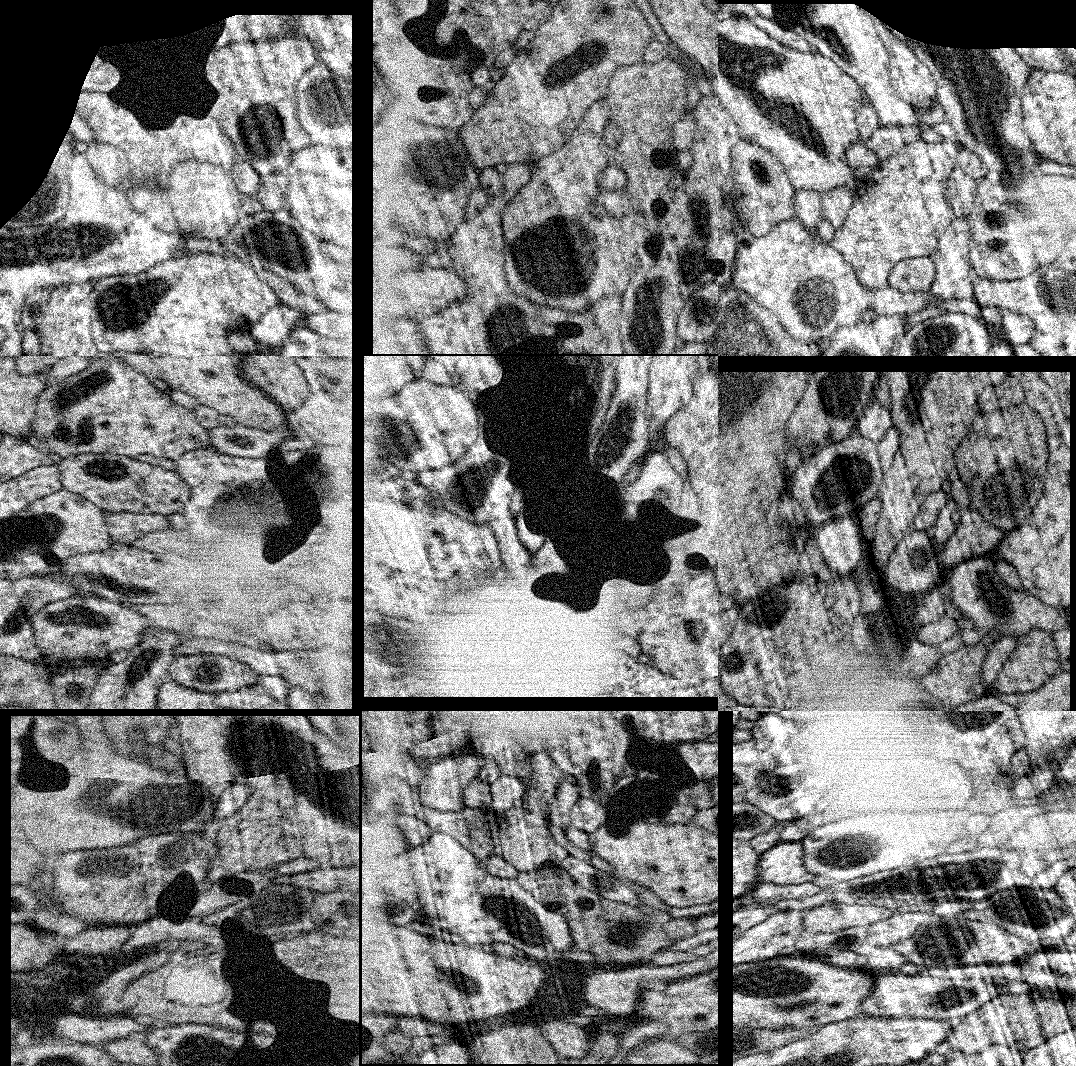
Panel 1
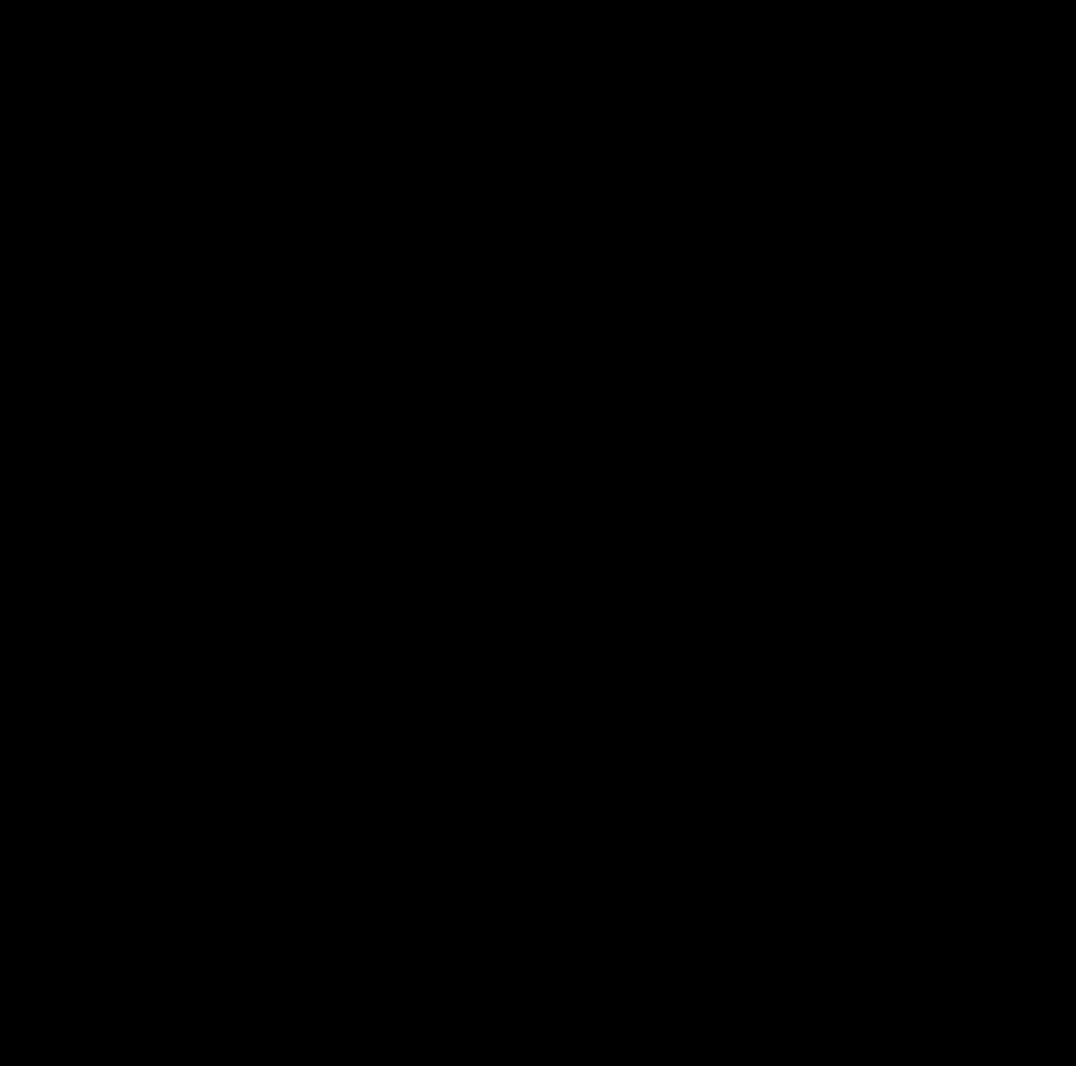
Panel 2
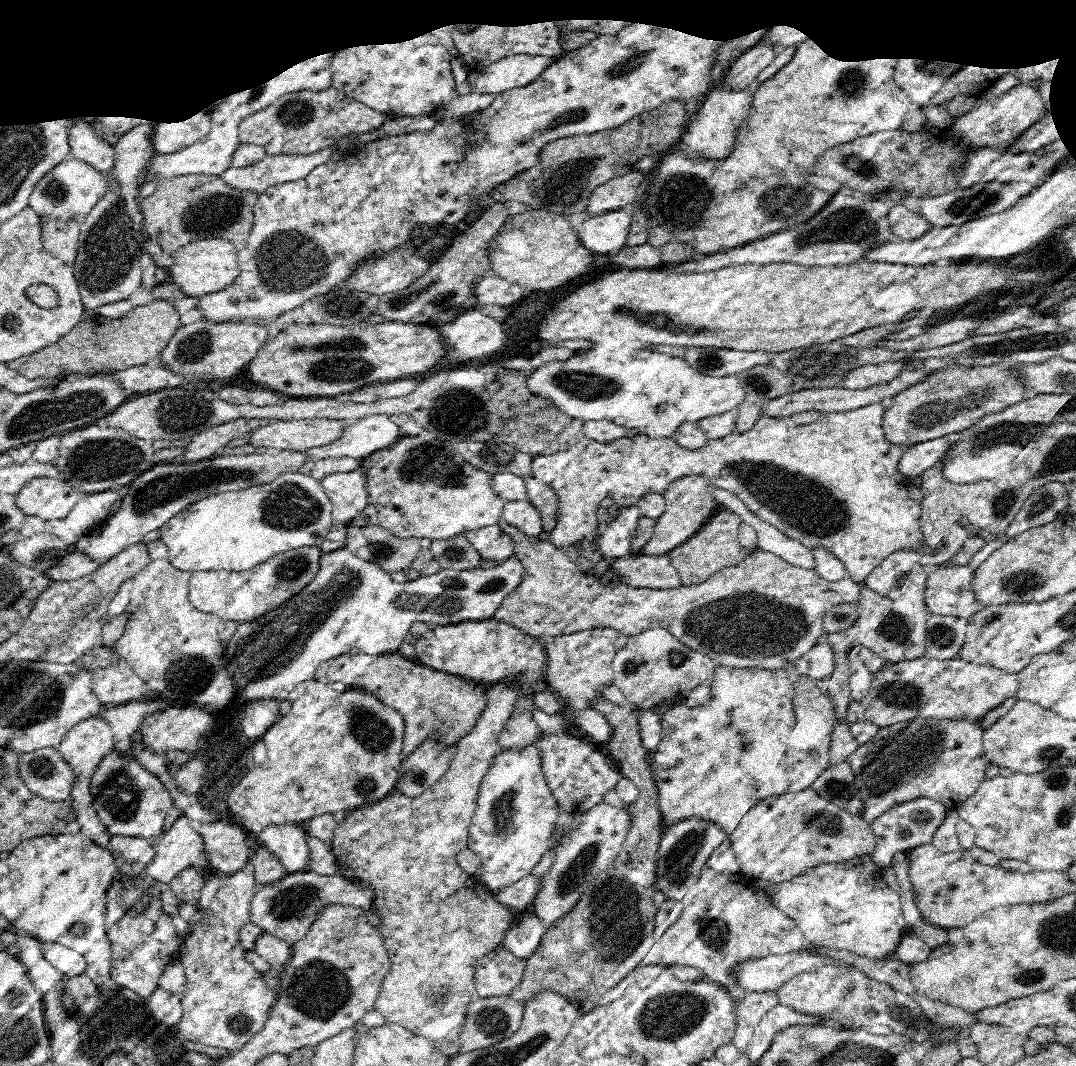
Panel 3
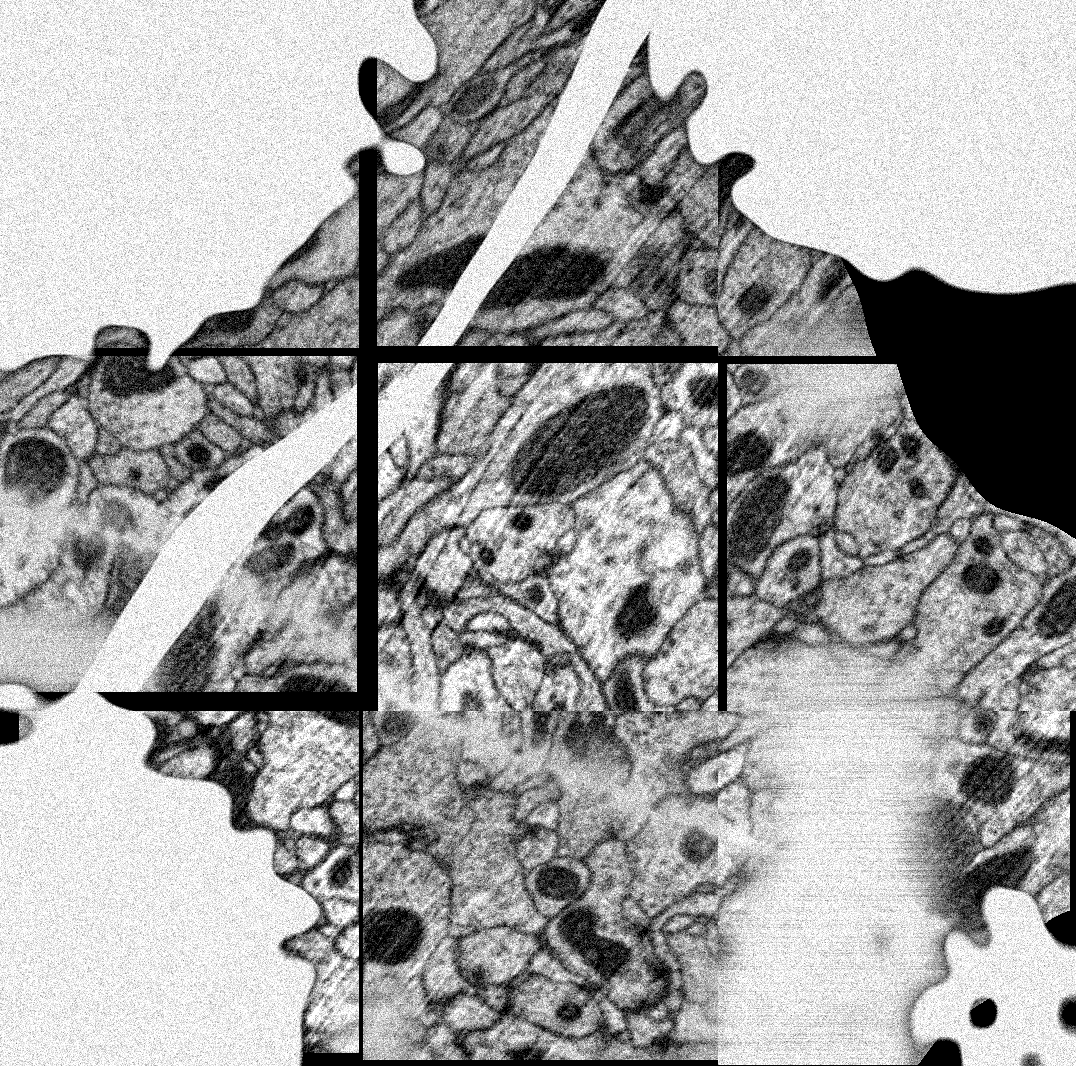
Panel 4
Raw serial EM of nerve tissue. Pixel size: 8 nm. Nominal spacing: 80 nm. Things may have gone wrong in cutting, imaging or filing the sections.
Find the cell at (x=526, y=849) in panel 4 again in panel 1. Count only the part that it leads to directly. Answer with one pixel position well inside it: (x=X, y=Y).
(x=671, y=377)

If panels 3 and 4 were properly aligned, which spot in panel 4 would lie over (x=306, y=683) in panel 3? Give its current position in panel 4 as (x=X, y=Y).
(x=243, y=683)

